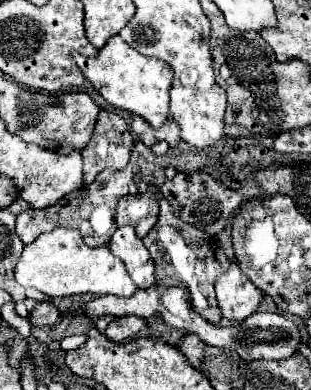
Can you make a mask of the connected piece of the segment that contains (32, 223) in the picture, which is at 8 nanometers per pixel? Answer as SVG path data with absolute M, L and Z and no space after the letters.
M128 164L122 170L106 168L94 178L92 184L72 194L66 194L64 198L60 198L60 202L56 202L56 206L50 206L48 210L26 210L16 214L16 234L24 244L32 244L42 232L54 230L58 226L66 226L66 228L76 228L90 248L100 248L112 238L114 230L118 228L114 220L116 202L122 196L130 194L130 184L134 182L134 178L136 178L136 168L132 164Z

